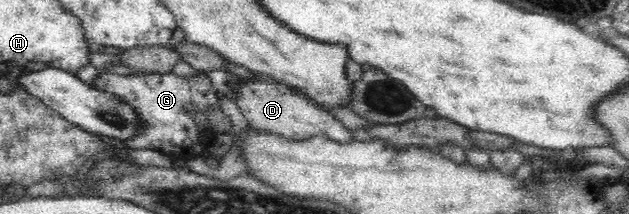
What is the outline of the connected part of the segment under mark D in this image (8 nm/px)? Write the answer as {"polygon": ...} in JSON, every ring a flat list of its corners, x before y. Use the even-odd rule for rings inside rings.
{"polygon":[[261,74,262,79,244,81,236,95,236,103,249,123,248,127,258,133,278,135,290,142,302,142,322,135,336,143,350,144,355,141,352,130,326,110,312,106,305,98,288,90,284,84,274,82,270,76]]}

